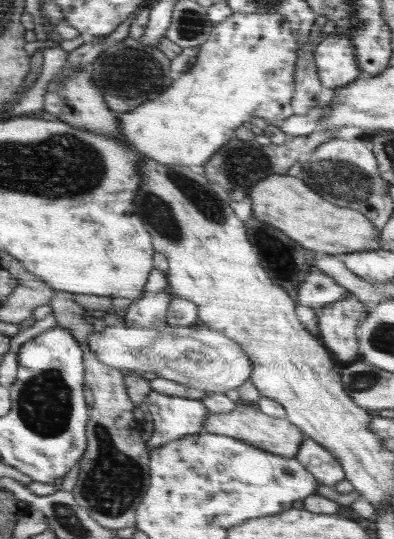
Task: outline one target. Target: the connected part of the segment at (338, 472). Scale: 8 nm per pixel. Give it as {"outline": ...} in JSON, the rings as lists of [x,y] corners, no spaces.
{"outline":[[[310,438],[300,446],[298,459],[321,484],[332,486],[346,478],[340,462],[322,444]]]}

